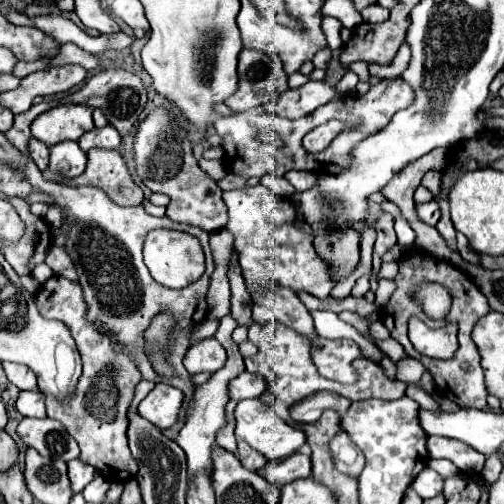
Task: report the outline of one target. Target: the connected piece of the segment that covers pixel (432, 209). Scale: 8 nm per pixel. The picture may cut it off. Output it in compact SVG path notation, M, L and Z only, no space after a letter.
M435 199L429 201L429 203L421 203L415 209L417 209L419 221L423 221L427 225L437 225L437 221L439 221L439 205L437 205Z

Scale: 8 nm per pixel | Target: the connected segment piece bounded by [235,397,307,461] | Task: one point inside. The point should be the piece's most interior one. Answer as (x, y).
(257, 423)

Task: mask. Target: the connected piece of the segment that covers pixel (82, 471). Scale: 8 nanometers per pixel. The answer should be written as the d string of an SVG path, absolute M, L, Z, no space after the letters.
M73 459L67 463L69 465L69 479L71 479L71 491L73 493L81 493L93 479L95 479L95 473L97 469L79 461L79 459Z

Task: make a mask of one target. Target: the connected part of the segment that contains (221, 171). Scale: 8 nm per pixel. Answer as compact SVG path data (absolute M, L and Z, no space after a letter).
M199 159L199 167L201 167L213 181L221 181L221 179L229 173L223 161L207 161L207 159Z

